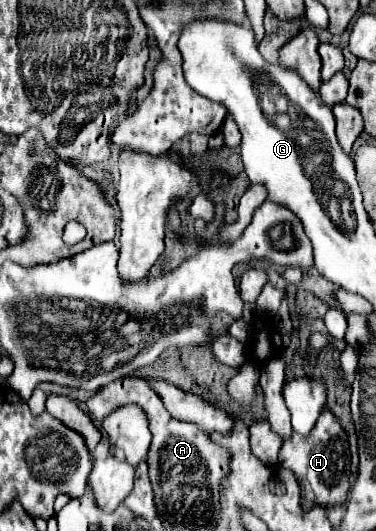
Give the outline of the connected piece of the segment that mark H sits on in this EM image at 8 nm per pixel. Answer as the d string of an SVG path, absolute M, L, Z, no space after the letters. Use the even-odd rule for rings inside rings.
M323 409L309 437L293 433L291 439L283 441L283 447L279 451L279 465L291 469L297 475L297 481L301 485L301 507L337 507L347 501L347 493L351 487L349 445L339 419L329 409Z

